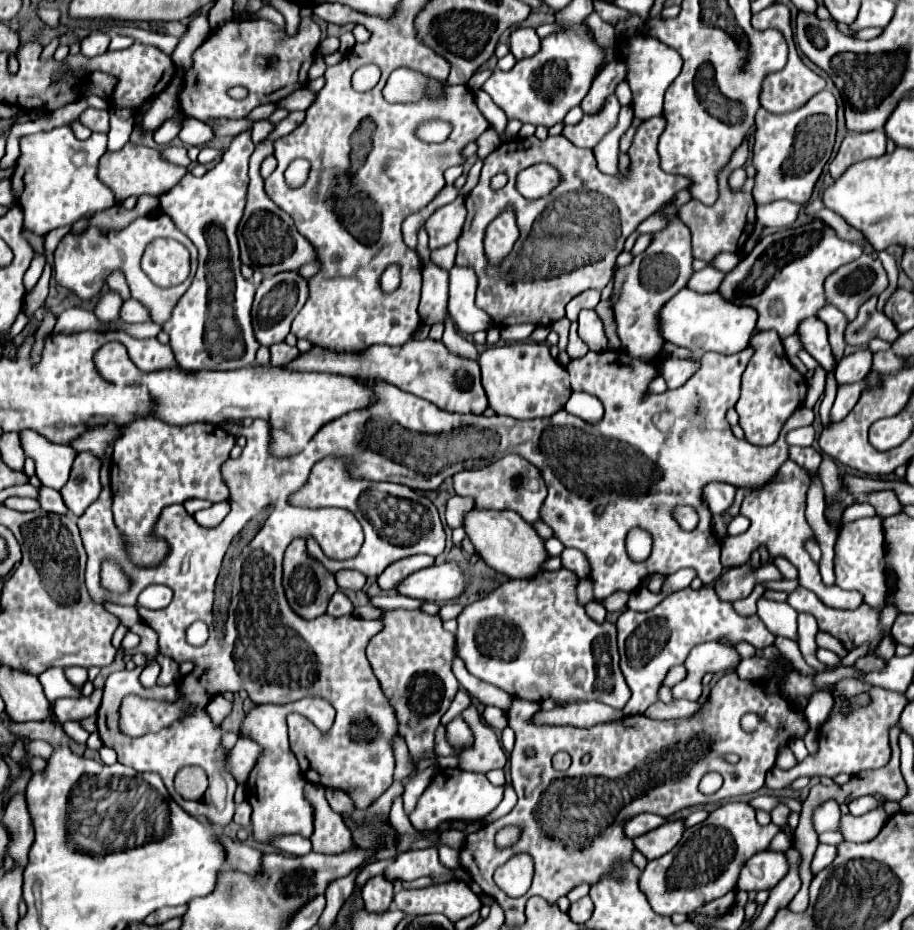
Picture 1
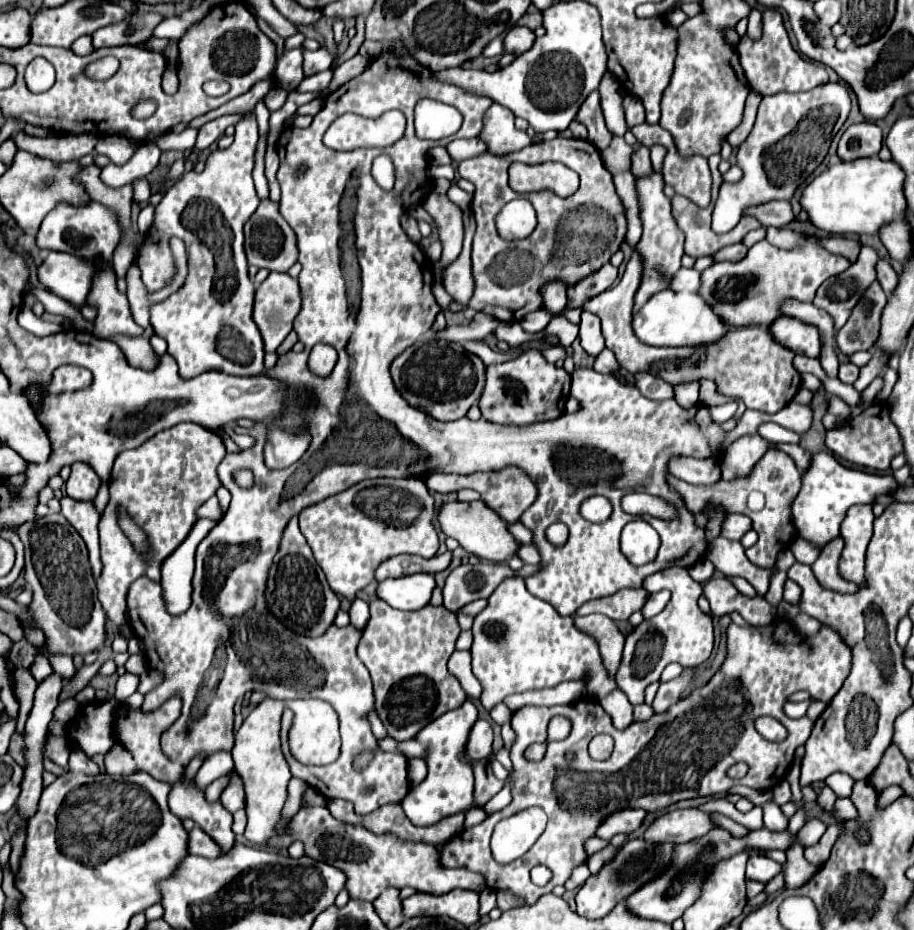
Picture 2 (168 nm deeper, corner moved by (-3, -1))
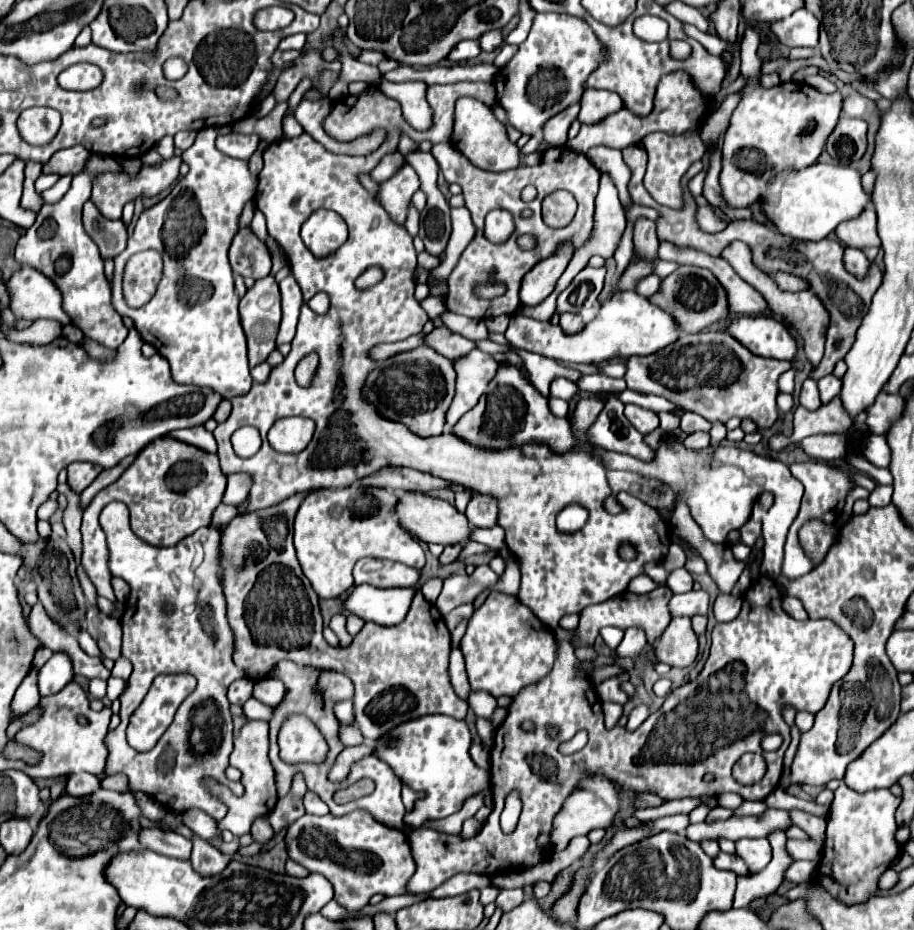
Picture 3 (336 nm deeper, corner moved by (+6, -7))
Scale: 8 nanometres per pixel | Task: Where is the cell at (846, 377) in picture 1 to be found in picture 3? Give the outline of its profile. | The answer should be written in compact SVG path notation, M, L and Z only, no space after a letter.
M829 373L829 375L825 375L825 377L821 377L819 379L819 393L821 393L821 401L823 403L827 403L827 401L831 401L835 395L839 395L841 393L841 379L839 377L835 377L833 373Z

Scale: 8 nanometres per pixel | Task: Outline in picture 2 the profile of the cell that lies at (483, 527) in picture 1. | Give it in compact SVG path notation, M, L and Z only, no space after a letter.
M450 501L450 503L444 503L438 511L436 521L440 525L440 531L446 537L456 539L468 553L472 553L480 559L486 559L486 561L494 561L494 563L508 561L510 557L516 555L516 549L520 547L518 541L508 533L506 521L502 521L498 517L498 513L490 511L490 507L486 507L486 503L482 503L482 501L472 501L472 503Z

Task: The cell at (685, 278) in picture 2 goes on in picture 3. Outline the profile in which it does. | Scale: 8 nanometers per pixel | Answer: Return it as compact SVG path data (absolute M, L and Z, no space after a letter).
M649 275L637 285L637 293L641 293L643 297L651 297L661 291L661 283L663 283L663 279L659 275Z

